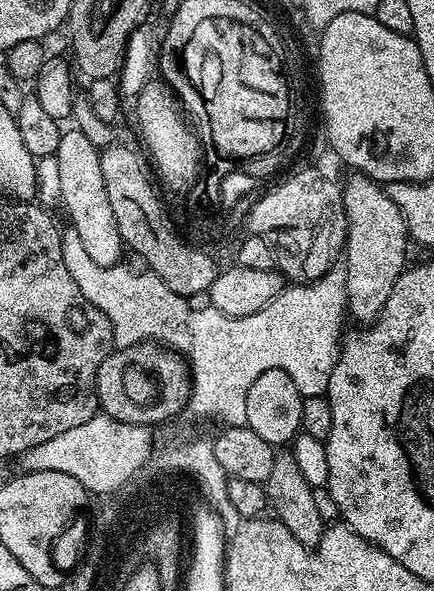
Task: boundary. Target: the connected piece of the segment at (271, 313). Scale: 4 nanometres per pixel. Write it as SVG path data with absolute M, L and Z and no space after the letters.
M75 230L62 234L61 252L67 273L75 277L83 297L111 321L113 341L118 348L152 341L184 357L193 380L187 411L195 418L218 419L225 427L244 427L247 389L267 369L283 369L295 381L302 397L328 392L331 369L339 354L337 330L347 319L344 266L334 265L313 283L286 286L259 313L228 319L208 305L196 311L186 296L167 289L148 270L128 271L124 262L100 267L87 257L87 249L83 249L83 241L79 241Z

